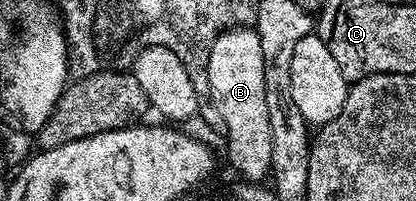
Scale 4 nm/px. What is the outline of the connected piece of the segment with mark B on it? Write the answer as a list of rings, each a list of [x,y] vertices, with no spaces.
[[[250,26],[228,28],[209,41],[204,61],[206,86],[212,106],[226,123],[224,139],[230,151],[230,164],[246,182],[262,182],[271,175],[272,130],[268,110],[264,60],[260,54],[260,38]]]

